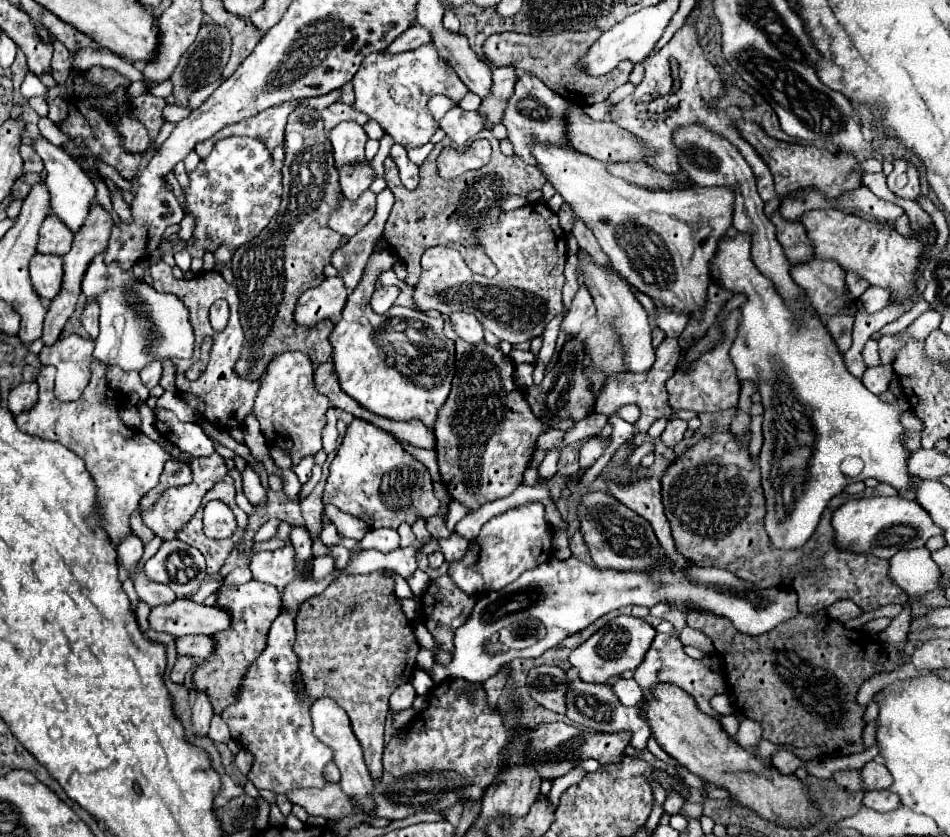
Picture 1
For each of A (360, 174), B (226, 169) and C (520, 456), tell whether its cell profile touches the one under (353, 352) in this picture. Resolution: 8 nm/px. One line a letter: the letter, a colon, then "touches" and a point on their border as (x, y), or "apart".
A: apart
B: apart
C: touches (450, 389)

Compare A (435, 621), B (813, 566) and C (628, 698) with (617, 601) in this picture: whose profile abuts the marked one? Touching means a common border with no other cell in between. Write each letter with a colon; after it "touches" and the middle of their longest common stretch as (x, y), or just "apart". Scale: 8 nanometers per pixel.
A: touches (460, 625)
B: touches (749, 582)
C: apart

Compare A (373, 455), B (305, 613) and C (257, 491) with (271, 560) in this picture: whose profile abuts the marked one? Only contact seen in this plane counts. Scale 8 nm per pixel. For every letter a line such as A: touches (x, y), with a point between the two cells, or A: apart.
A: apart
B: apart
C: apart

